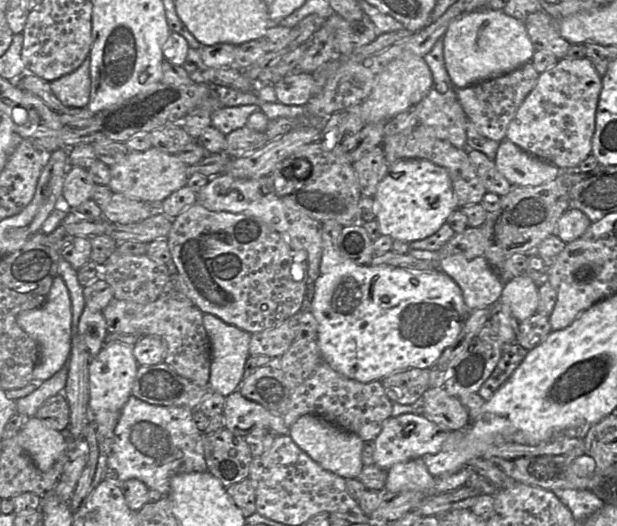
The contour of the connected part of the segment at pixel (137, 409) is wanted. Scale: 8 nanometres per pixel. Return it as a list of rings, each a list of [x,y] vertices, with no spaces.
[[[130,395],[120,412],[120,419],[114,429],[112,450],[107,459],[108,468],[117,473],[117,481],[135,478],[149,489],[168,496],[173,476],[208,471],[203,433],[197,429],[192,414],[193,410],[186,406],[153,405]]]

